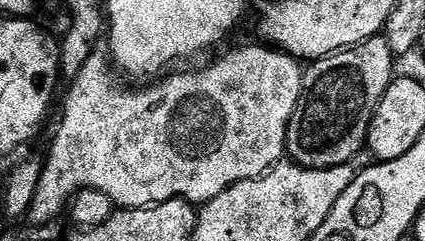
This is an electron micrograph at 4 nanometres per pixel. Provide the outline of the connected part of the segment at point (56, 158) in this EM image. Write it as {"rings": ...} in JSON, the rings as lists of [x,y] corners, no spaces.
{"rings":[[[267,45],[258,46],[239,47],[236,51],[231,51],[228,55],[213,60],[208,67],[203,67],[200,71],[183,71],[180,75],[168,74],[156,82],[160,82],[156,87],[143,87],[140,91],[134,91],[131,87],[122,87],[119,84],[120,76],[106,54],[91,55],[89,61],[85,61],[85,66],[81,68],[81,73],[77,73],[77,77],[70,80],[68,87],[71,88],[68,89],[67,100],[63,103],[63,120],[60,121],[59,128],[55,131],[55,140],[52,141],[51,148],[47,151],[41,179],[37,181],[37,191],[31,201],[29,219],[35,223],[53,222],[62,211],[64,214],[68,210],[69,204],[81,191],[105,193],[111,198],[112,204],[119,209],[154,207],[156,203],[164,203],[174,199],[183,199],[186,203],[202,205],[213,197],[225,193],[225,189],[229,189],[241,181],[256,179],[257,176],[270,171],[276,163],[284,158],[287,150],[287,130],[289,129],[289,121],[297,109],[297,101],[301,97],[304,68],[301,66],[300,60],[294,59],[292,55],[285,55],[282,51],[272,49]]]}

